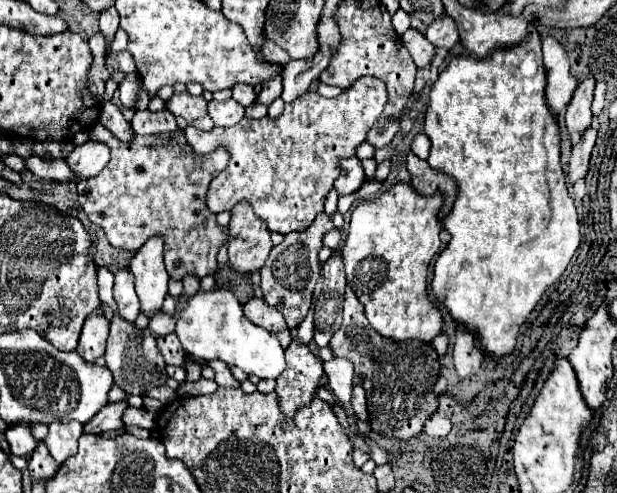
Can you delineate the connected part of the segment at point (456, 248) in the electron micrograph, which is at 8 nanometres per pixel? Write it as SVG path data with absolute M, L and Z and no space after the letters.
M532 36L532 40L526 40L518 46L512 48L498 48L486 58L472 58L468 54L456 56L450 60L450 64L440 72L438 80L430 88L430 102L426 108L426 118L424 118L424 134L430 138L432 148L428 156L428 164L434 170L450 174L458 182L458 198L454 202L452 212L444 218L444 228L450 232L450 242L446 248L440 252L436 264L434 264L434 280L432 280L432 292L434 296L446 306L450 316L464 326L468 326L472 332L476 332L482 338L482 346L490 356L502 358L512 354L516 346L516 338L520 332L520 326L526 322L538 300L542 298L544 290L552 286L566 270L570 258L574 256L578 244L580 244L580 226L578 226L578 216L576 216L576 206L574 200L568 194L566 188L566 176L560 164L560 128L556 122L556 114L550 110L546 102L546 70L542 64L542 44L538 36Z

